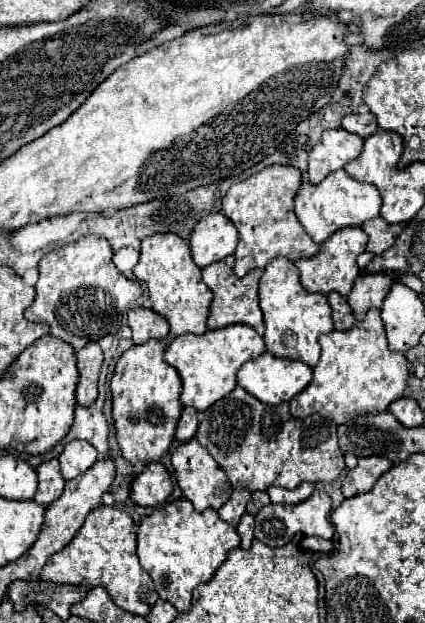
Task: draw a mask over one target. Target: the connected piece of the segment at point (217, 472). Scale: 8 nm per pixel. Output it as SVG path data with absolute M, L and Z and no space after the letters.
M190 439L188 443L182 443L180 447L176 447L176 451L172 453L172 467L184 497L194 503L196 511L204 511L208 507L220 509L232 495L232 485L226 479L224 469L218 467L214 457L196 439Z

